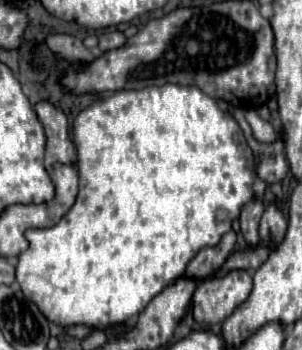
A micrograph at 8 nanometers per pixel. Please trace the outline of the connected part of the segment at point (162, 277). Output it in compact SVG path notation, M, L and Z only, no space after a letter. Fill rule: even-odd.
M166 83L160 87L146 87L140 91L120 90L107 92L100 99L86 107L74 121L74 143L78 147L78 175L80 175L80 191L76 197L76 203L72 209L58 221L58 225L48 229L28 229L28 249L18 255L16 265L16 281L24 289L24 295L38 305L38 309L46 315L48 321L68 327L68 325L88 325L88 327L106 327L106 325L118 325L134 319L148 301L164 289L164 285L172 283L176 277L184 275L188 261L194 259L194 255L202 247L212 247L220 241L220 237L230 231L230 225L234 219L238 219L242 205L254 195L252 183L254 183L254 155L248 147L246 139L242 137L242 131L238 123L216 105L216 101L208 95L204 95L196 87L182 87L174 83ZM224 209L228 211L228 219L224 223L216 221L216 211Z

